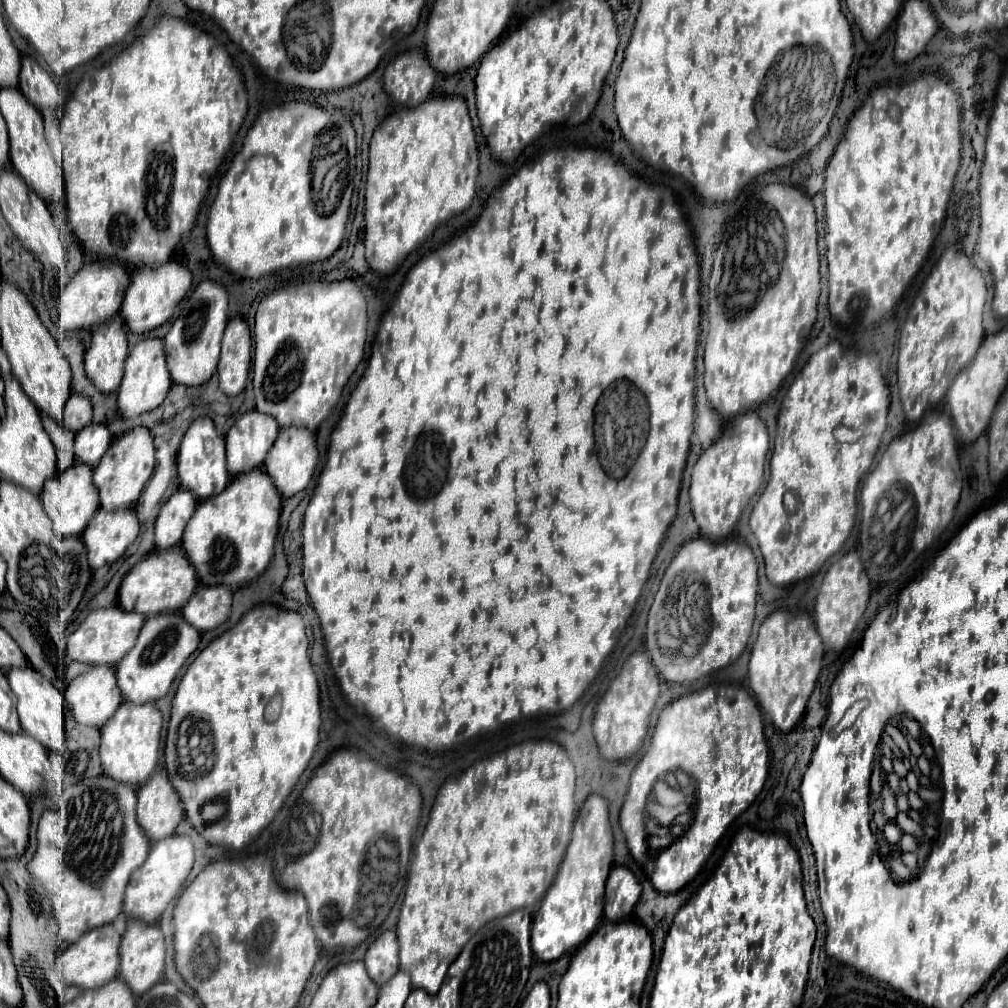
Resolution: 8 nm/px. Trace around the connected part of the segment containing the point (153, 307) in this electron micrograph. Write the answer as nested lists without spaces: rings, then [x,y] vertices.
[[[169,261],[161,265],[161,269],[139,269],[133,273],[131,285],[125,293],[121,317],[133,333],[153,331],[173,317],[175,307],[183,301],[189,289],[191,289],[191,271],[181,263]]]

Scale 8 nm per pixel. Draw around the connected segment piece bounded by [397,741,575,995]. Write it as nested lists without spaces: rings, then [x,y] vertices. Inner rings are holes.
[[[553,741],[515,745],[485,759],[485,767],[469,767],[441,787],[411,861],[411,875],[397,923],[401,971],[411,975],[415,989],[435,995],[449,965],[473,933],[497,917],[505,917],[517,909],[533,909],[543,901],[571,841],[573,823],[575,769],[567,751]]]

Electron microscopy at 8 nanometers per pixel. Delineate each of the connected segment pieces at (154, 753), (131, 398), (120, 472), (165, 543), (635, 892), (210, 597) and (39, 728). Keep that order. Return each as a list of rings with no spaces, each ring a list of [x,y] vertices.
[[[123,701],[121,709],[113,715],[113,721],[101,729],[101,767],[103,775],[115,779],[117,783],[125,785],[143,785],[157,769],[159,757],[159,743],[161,743],[161,727],[163,717],[155,703],[149,705],[133,705],[131,701]]]
[[[147,339],[147,341],[137,343],[129,351],[129,357],[125,361],[125,375],[123,375],[121,387],[117,391],[121,417],[135,419],[135,417],[141,417],[145,413],[151,413],[153,409],[157,409],[165,401],[171,385],[173,385],[173,381],[171,381],[167,361],[165,361],[163,341],[161,339]]]
[[[145,427],[133,429],[131,433],[115,439],[109,447],[109,453],[105,453],[105,461],[101,461],[97,469],[93,469],[93,485],[99,491],[101,509],[105,511],[133,509],[153,469],[155,469],[155,447]]]
[[[177,489],[159,511],[155,523],[155,547],[161,551],[177,547],[195,509],[197,499],[191,493],[185,493],[185,489]]]
[[[613,867],[605,889],[605,919],[619,923],[631,917],[641,895],[641,885],[627,867]]]
[[[201,585],[183,609],[183,617],[197,631],[211,631],[231,615],[231,589],[209,589]]]
[[[31,667],[11,669],[7,673],[7,679],[17,697],[17,713],[23,731],[33,739],[37,739],[45,749],[63,753],[67,749],[67,741],[63,729],[63,695],[59,693],[59,689],[55,689],[51,681],[47,681],[41,673],[37,673]]]

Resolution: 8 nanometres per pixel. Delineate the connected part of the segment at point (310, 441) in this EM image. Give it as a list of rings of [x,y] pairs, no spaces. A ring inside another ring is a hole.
[[[281,429],[281,437],[277,437],[277,445],[273,445],[273,449],[269,451],[269,461],[265,461],[265,471],[269,473],[269,477],[273,479],[273,483],[277,485],[283,497],[293,497],[309,485],[317,459],[319,453],[313,433],[309,433],[307,429]]]

